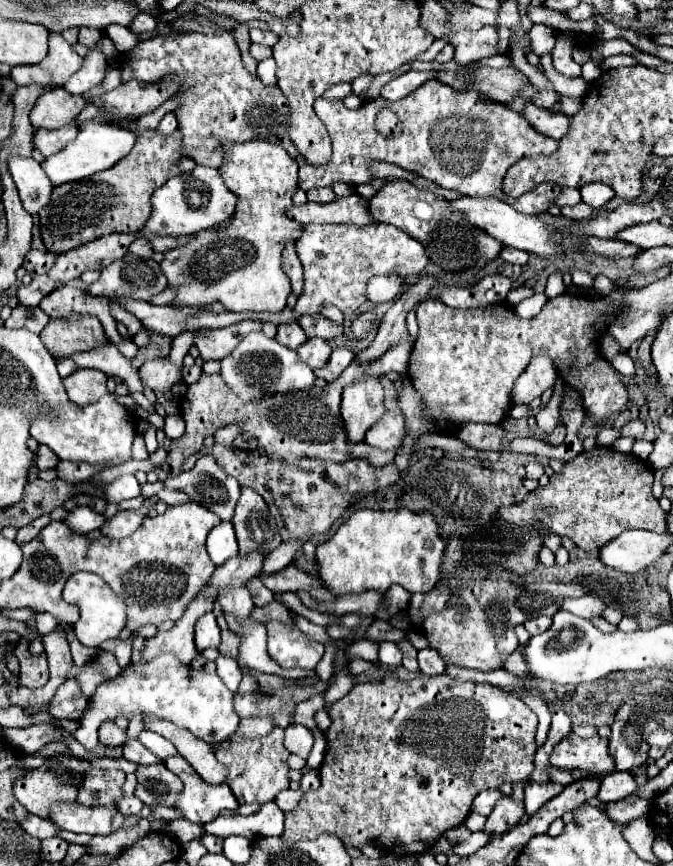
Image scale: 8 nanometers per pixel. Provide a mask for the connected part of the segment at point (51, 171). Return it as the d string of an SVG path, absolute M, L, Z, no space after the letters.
M87 122L79 128L79 134L75 140L71 140L63 150L59 150L57 154L49 156L43 160L43 170L47 172L49 180L53 182L53 186L61 186L67 182L75 182L75 180L83 180L87 176L93 176L97 172L109 170L111 166L115 166L121 158L125 158L133 144L135 144L135 134L123 126L109 126L109 124L101 124L101 122Z

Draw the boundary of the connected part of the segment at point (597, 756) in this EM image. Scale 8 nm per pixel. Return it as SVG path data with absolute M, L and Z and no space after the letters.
M569 732L557 746L553 748L549 762L555 768L581 768L581 770L599 770L601 774L609 774L615 770L613 758L607 752L607 738L581 738Z

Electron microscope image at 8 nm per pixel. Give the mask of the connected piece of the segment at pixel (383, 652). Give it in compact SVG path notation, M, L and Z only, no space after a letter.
M381 642L379 644L379 662L385 666L399 666L401 664L401 650L395 642Z

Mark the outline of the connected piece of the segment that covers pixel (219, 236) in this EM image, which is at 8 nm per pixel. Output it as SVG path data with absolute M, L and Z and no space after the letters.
M251 140L243 144L223 144L223 164L219 166L227 188L237 196L237 208L231 224L221 228L209 228L197 232L187 244L165 252L160 268L175 290L173 306L207 308L215 302L223 304L227 312L279 312L287 306L291 282L281 268L281 252L285 242L297 240L303 226L285 216L285 210L293 206L291 196L297 190L297 162L277 144L263 140Z

